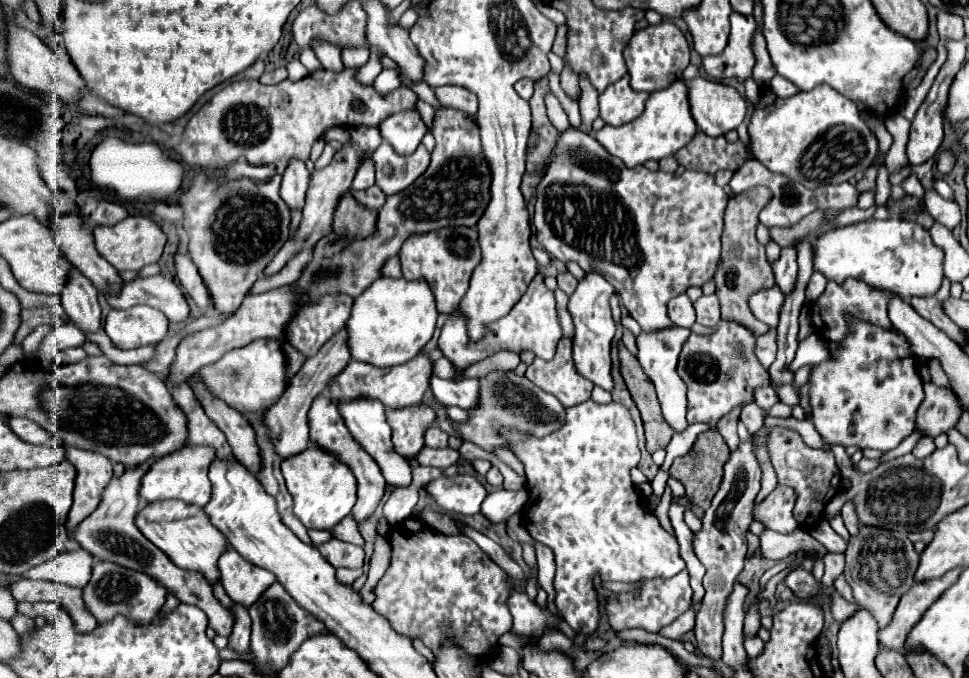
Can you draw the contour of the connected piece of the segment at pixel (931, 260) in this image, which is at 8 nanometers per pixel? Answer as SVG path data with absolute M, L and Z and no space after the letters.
M890 218L890 220L866 220L860 224L850 224L844 228L830 230L818 238L814 244L814 270L822 272L828 280L842 282L846 278L856 278L868 286L888 290L898 294L902 300L910 302L914 296L934 296L944 280L944 250L934 244L930 232L910 220Z

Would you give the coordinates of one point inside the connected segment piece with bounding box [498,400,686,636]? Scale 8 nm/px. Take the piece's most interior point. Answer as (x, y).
(583, 506)

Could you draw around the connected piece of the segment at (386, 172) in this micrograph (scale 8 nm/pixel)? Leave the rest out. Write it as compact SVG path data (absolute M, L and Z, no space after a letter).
M382 142L374 154L376 184L390 196L408 188L418 176L422 176L430 164L430 152L420 144L410 156L398 156L386 142Z

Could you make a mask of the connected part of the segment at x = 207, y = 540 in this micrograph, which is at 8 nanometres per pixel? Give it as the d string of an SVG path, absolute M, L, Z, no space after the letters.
M156 500L146 504L136 514L136 526L150 538L152 544L156 544L170 558L174 558L174 564L202 572L208 582L218 580L220 572L216 560L228 548L228 544L222 532L218 532L218 528L210 524L210 518L202 508L194 504L186 504L182 500Z

